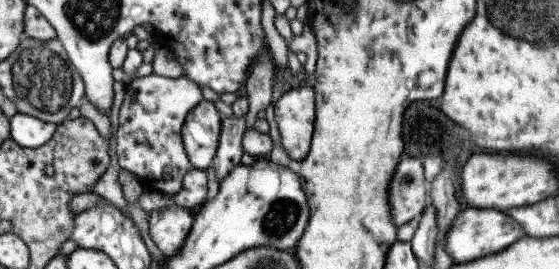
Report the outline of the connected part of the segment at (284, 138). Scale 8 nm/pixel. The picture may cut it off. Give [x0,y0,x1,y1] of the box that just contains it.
[272,85,314,161]

